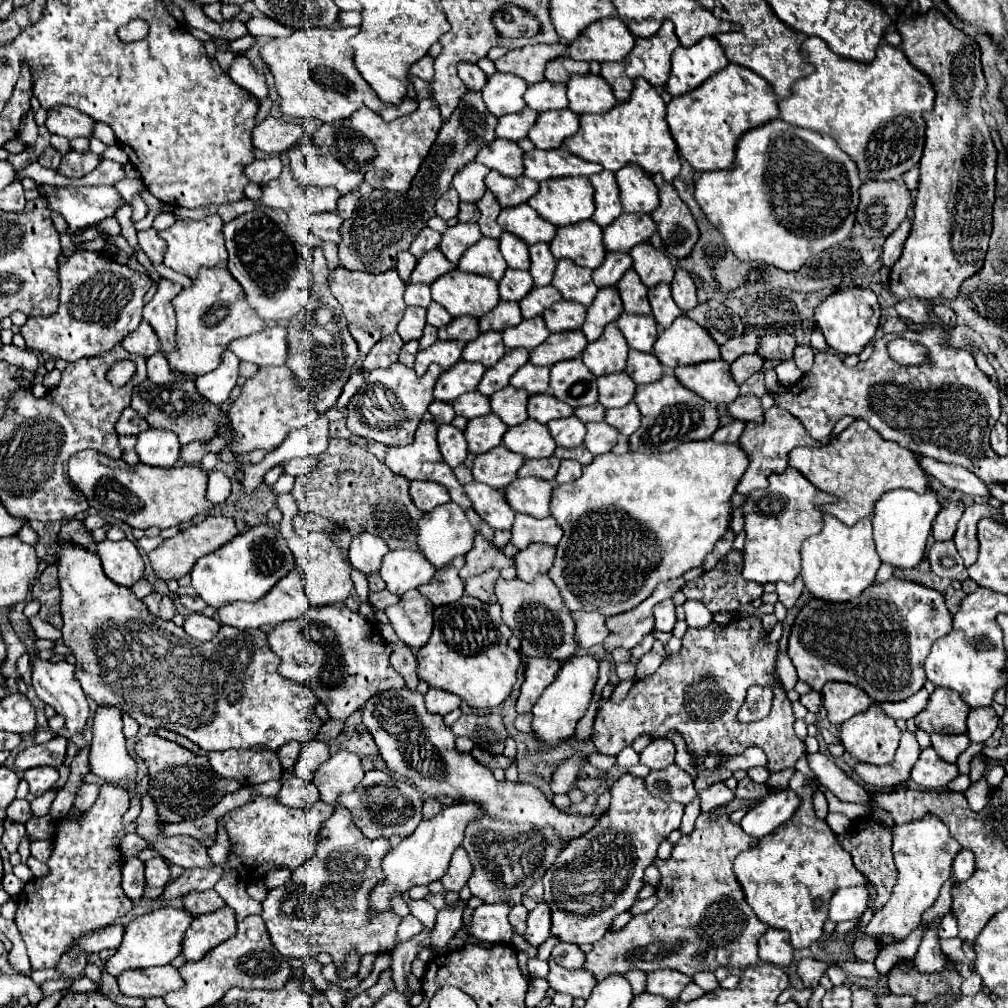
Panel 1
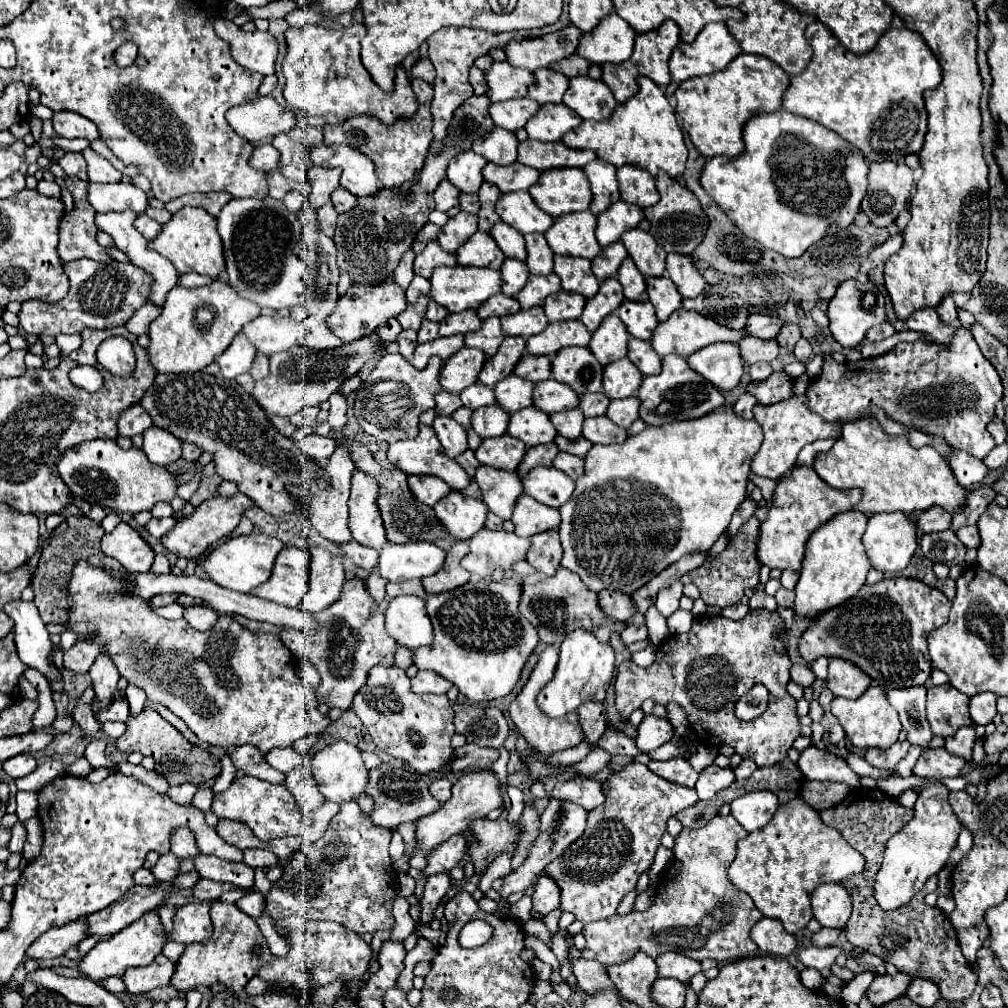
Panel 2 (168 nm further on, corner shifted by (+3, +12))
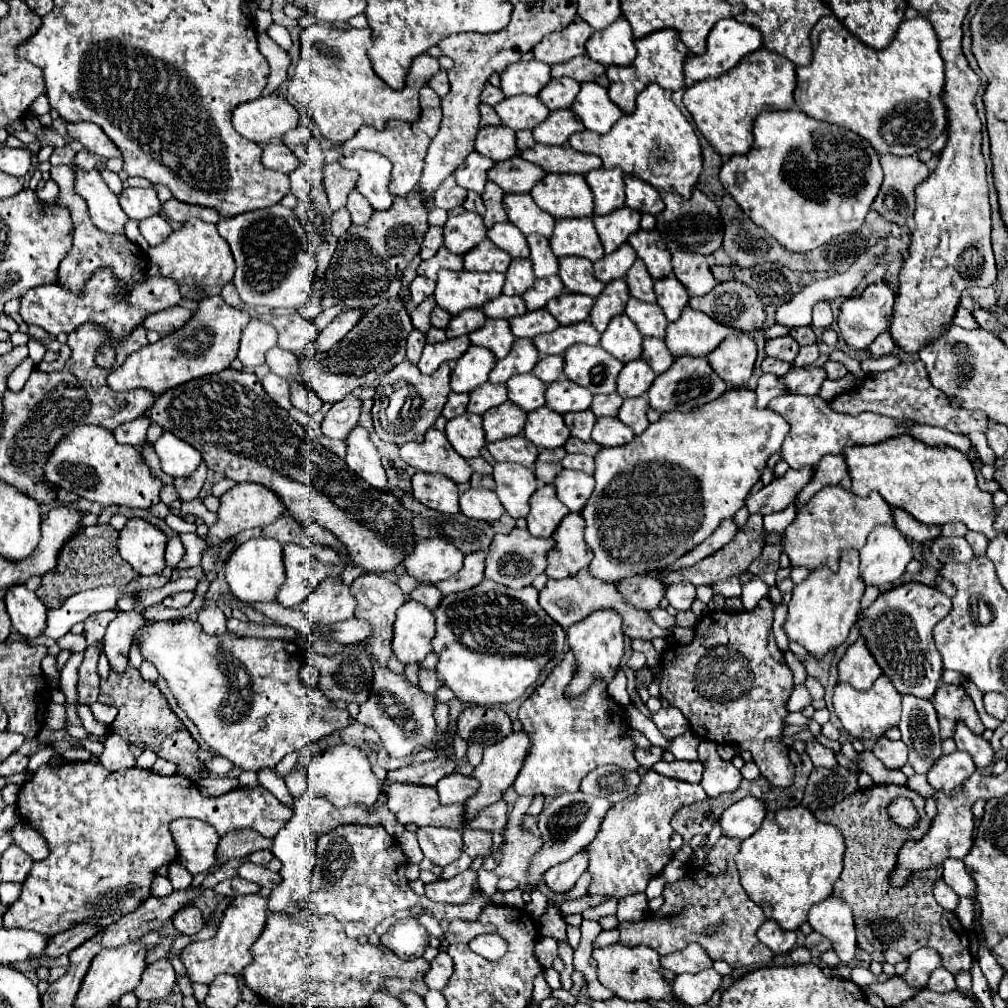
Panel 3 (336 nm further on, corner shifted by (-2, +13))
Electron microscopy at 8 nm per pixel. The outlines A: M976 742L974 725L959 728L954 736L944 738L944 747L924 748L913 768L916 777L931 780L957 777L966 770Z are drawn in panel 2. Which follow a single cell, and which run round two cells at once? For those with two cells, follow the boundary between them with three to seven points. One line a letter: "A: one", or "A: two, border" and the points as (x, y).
A: two, border (944, 746), (946, 751), (954, 755), (960, 755), (966, 761)

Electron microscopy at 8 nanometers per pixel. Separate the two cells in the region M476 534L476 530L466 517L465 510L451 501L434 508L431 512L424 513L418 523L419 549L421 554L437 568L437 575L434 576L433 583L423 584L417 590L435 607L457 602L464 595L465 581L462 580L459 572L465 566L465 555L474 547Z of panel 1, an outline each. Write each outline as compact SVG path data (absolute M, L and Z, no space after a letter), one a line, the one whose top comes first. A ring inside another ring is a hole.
M447 502L441 507L434 508L431 512L424 513L420 523L418 523L417 542L421 554L427 558L437 569L446 566L450 560L467 554L474 547L476 530L466 517L465 510L458 504Z
M463 556L450 560L446 566L437 569L433 583L423 584L418 587L418 592L435 607L457 602L465 593L465 581L459 575L463 566L465 566Z

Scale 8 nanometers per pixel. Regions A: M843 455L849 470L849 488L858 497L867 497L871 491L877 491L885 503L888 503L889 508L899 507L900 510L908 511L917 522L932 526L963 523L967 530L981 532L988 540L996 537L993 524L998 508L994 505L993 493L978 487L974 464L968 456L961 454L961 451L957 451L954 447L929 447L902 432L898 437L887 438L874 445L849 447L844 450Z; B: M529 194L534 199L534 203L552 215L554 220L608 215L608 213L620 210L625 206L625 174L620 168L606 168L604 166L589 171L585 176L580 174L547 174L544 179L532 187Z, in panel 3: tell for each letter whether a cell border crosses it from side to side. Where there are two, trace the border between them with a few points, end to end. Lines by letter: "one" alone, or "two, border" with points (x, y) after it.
A: one
B: two, border (585, 176), (585, 182), (592, 194), (593, 212), (595, 214)

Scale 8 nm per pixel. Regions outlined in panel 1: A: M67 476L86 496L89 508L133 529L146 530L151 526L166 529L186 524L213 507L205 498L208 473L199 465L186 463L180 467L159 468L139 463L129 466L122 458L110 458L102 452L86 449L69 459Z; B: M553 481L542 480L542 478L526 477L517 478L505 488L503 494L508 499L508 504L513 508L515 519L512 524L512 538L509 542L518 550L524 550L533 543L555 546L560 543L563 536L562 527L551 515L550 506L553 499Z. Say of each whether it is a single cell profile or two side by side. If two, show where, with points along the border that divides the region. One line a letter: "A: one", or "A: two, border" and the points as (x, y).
A: one
B: two, border (515, 513), (527, 513), (541, 518), (551, 515)

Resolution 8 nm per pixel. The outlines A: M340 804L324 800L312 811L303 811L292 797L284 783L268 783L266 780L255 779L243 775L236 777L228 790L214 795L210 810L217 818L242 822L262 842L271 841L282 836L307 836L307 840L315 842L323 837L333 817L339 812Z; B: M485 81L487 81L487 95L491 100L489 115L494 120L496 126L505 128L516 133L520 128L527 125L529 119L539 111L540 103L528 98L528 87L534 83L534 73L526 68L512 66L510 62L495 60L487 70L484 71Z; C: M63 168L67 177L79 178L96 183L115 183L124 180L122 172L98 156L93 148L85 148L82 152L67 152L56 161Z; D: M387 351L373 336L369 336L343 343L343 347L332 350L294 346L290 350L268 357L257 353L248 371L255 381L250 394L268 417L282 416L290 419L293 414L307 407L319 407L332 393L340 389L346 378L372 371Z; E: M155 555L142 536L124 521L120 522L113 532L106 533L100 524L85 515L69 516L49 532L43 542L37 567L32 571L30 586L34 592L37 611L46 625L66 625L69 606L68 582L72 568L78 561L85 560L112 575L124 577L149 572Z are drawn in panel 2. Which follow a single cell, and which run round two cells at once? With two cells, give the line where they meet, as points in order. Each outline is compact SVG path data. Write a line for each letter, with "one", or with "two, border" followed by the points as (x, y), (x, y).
A: one
B: two, border (527, 96), (524, 95), (492, 103)
C: two, border (82, 152), (82, 156), (87, 164), (88, 180)
D: two, border (268, 357), (268, 373), (255, 381)
E: two, border (105, 532), (100, 539), (99, 547), (119, 563), (129, 575)

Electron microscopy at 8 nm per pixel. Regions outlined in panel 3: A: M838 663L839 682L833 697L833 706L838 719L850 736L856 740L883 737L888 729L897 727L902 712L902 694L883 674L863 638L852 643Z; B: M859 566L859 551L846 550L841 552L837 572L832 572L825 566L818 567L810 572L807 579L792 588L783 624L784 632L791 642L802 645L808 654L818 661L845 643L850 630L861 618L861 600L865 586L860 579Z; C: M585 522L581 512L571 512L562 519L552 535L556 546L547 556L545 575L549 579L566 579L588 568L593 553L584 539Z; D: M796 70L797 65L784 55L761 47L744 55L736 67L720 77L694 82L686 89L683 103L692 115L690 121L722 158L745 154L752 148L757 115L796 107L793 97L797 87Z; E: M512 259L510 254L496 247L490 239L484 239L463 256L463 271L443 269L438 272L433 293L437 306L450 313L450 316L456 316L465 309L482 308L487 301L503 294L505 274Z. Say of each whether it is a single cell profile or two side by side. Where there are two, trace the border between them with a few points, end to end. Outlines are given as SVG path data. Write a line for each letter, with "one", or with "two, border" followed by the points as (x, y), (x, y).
A: two, border (883, 674), (865, 690), (856, 689), (847, 682), (839, 682)
B: one
C: one
D: one
E: two, border (463, 270), (496, 271), (504, 274)

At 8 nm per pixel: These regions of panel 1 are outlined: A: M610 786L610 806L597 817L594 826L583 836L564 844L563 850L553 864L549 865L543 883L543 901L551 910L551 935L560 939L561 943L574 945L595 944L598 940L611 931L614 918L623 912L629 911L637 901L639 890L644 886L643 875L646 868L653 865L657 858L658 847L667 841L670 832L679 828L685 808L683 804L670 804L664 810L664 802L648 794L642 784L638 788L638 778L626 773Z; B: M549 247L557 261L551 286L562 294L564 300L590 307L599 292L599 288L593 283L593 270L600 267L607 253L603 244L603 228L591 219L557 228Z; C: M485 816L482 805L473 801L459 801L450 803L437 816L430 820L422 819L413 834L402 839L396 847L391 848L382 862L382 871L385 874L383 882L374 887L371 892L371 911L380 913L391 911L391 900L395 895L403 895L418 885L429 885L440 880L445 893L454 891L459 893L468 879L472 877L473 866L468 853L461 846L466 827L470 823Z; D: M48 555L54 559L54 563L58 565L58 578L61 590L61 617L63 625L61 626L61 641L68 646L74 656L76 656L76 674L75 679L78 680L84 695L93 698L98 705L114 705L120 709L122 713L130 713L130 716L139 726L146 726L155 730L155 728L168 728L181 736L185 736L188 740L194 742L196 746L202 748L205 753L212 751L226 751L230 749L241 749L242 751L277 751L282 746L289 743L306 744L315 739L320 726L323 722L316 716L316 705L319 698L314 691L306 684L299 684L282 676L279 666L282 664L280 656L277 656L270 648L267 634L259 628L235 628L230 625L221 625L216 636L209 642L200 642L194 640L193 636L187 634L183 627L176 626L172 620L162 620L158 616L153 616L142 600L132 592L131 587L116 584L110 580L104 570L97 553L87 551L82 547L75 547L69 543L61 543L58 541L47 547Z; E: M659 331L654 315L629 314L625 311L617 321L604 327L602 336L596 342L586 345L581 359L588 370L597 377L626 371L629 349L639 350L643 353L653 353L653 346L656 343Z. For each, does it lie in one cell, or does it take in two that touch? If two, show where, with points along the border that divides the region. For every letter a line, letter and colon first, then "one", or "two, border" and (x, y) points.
A: one
B: two, border (557, 261), (562, 258), (571, 259), (576, 264), (589, 267), (592, 270)
C: two, border (460, 844), (453, 852), (445, 871), (439, 879)
D: one
E: two, border (614, 323), (621, 331), (629, 348)

